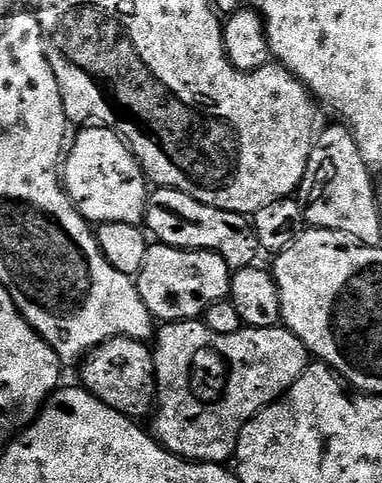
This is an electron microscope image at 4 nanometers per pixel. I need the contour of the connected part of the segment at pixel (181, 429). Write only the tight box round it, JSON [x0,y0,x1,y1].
[152,319,311,464]

